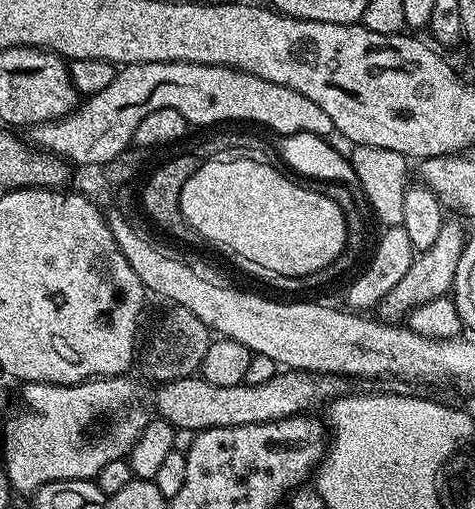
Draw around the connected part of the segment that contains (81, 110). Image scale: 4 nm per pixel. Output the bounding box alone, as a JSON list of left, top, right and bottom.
[31,61,334,167]

